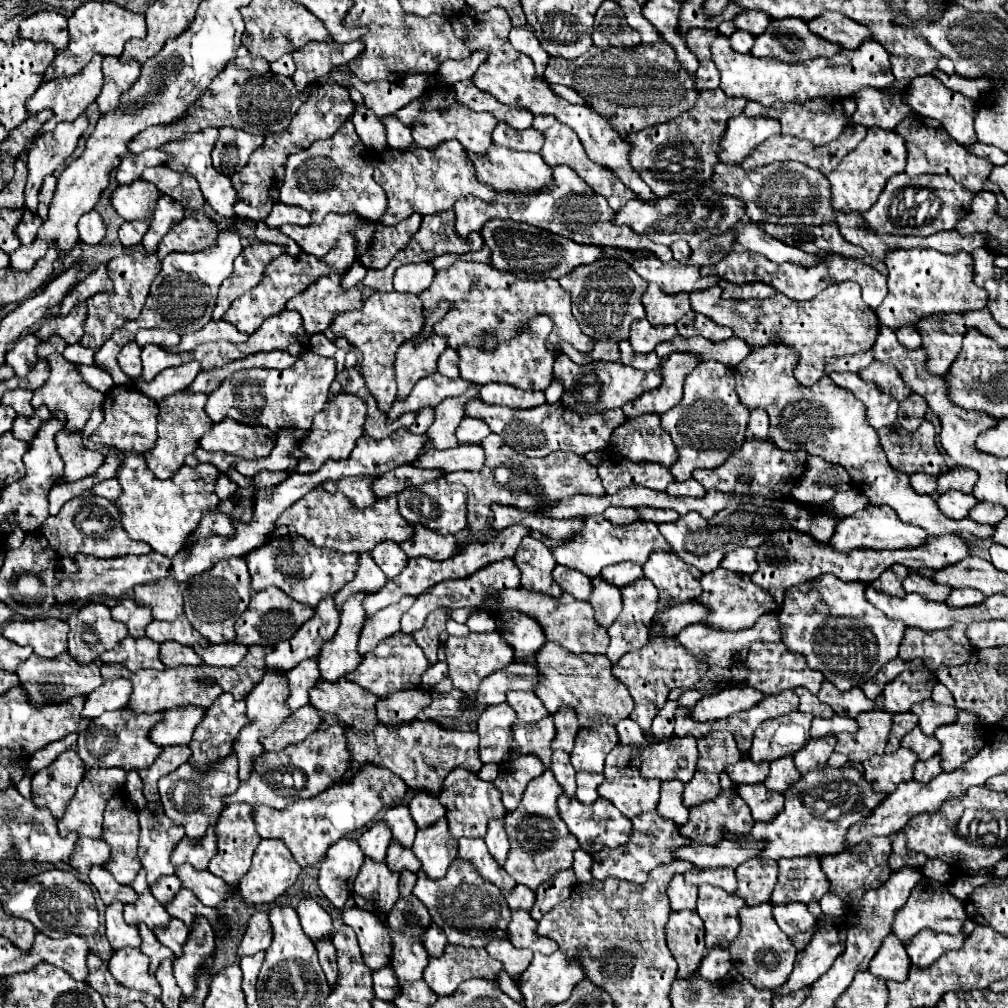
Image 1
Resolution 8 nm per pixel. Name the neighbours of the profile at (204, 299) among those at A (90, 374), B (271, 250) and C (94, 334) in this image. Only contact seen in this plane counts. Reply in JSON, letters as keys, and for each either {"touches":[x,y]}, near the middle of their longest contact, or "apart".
{"A":{"touches":[105,371]},"B":{"touches":[223,282]},"C":{"touches":[139,314]}}

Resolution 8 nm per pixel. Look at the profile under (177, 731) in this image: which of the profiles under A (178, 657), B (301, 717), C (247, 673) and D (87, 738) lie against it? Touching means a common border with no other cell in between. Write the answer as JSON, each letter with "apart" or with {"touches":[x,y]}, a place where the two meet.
{"A":"apart","B":"apart","C":{"touches":[184,707]},"D":{"touches":[150,730]}}

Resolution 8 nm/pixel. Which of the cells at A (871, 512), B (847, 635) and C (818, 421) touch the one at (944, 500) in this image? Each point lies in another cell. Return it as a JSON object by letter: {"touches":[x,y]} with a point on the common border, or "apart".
{"A":"apart","B":"apart","C":{"touches":[945,514]}}

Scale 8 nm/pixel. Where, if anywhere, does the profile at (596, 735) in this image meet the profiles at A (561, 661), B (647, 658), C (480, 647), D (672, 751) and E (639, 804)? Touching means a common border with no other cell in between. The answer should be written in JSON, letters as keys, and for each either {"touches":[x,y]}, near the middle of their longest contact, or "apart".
{"A":{"touches":[599,723]},"B":"apart","C":"apart","D":"apart","E":{"touches":[606,757]}}

